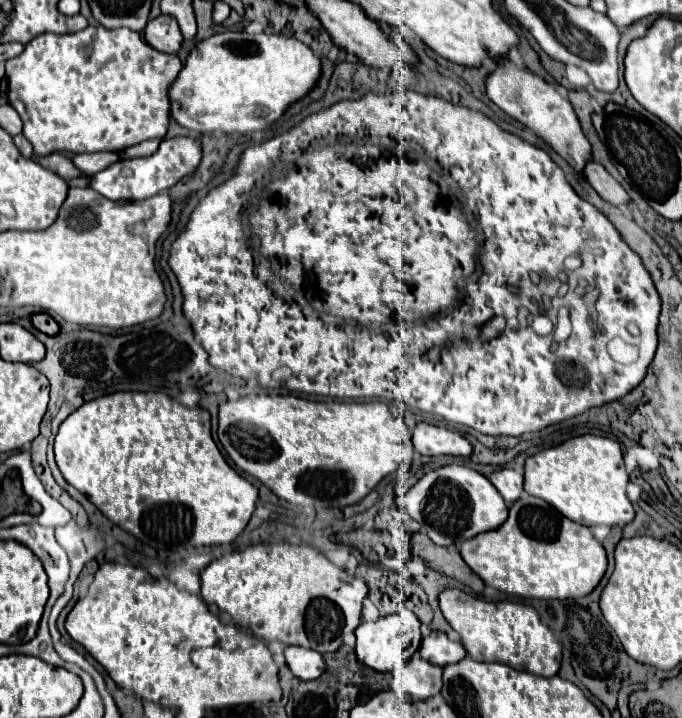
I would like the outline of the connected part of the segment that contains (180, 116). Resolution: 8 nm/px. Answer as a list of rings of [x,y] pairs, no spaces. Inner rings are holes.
[[[222,32],[198,42],[176,80],[168,88],[170,116],[176,124],[200,134],[220,130],[224,134],[244,134],[264,130],[270,122],[278,120],[282,112],[298,98],[302,98],[320,76],[320,58],[296,38],[276,34],[248,34],[248,32]]]

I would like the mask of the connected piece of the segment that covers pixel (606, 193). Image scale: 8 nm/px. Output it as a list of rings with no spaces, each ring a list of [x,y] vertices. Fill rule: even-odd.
[[[588,160],[584,166],[584,178],[588,180],[588,184],[610,204],[616,206],[624,206],[630,202],[630,196],[626,194],[626,190],[608,174],[608,170],[596,162],[596,160]]]

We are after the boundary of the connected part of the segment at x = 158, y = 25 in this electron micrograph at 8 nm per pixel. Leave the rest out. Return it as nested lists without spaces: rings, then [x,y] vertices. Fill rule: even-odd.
[[[158,16],[150,20],[144,28],[144,38],[146,42],[160,50],[160,52],[178,52],[182,46],[182,32],[176,24],[174,16]]]

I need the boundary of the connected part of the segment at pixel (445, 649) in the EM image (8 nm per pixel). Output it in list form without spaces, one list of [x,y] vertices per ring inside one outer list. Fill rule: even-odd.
[[[434,630],[434,632],[430,632],[430,636],[422,638],[418,652],[424,660],[428,660],[430,664],[436,664],[436,666],[454,664],[466,656],[464,646],[456,640],[450,640],[448,634],[440,632],[440,630]]]

